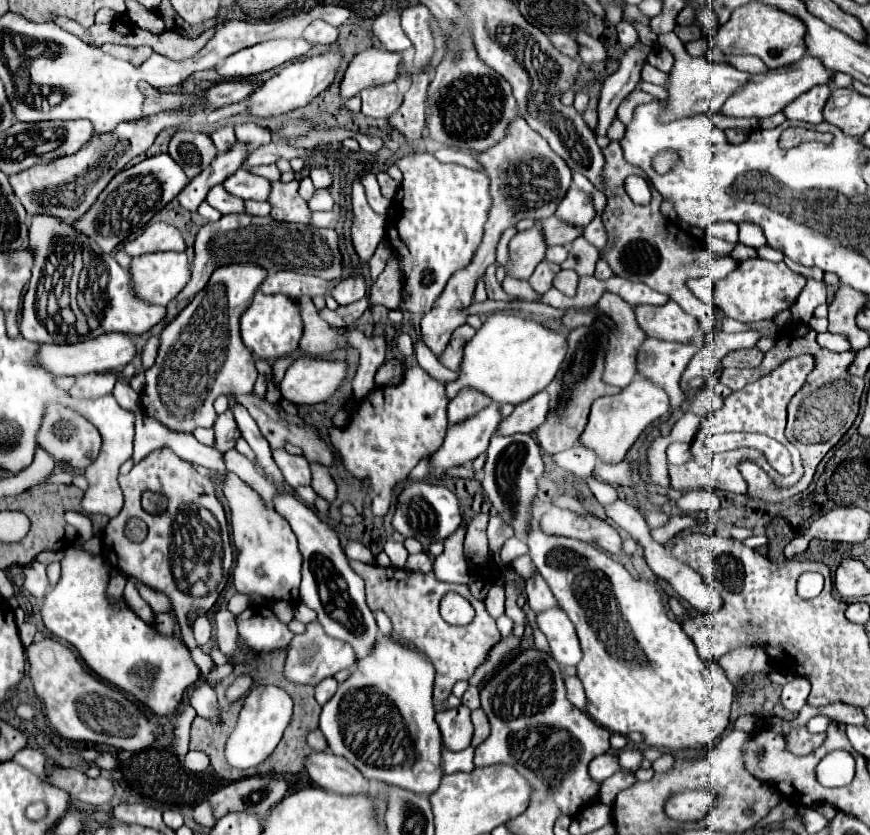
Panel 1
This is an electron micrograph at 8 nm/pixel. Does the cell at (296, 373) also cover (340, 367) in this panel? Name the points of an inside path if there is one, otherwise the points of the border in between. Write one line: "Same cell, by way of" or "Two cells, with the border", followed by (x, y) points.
Same cell, by way of (318, 366)

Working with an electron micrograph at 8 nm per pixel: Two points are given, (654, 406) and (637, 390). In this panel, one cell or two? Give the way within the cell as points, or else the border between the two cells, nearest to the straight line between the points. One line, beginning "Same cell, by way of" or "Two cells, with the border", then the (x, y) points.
Same cell, by way of (647, 394)

